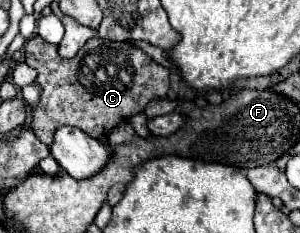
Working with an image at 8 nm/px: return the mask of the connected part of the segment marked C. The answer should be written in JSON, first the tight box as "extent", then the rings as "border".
{"extent":[24,35,170,147],"border":[[[36,35],[24,45],[24,53],[26,53],[24,61],[38,71],[36,81],[44,89],[40,97],[40,105],[32,109],[32,127],[34,127],[34,133],[40,137],[40,141],[46,143],[48,147],[54,143],[54,129],[64,125],[80,127],[86,135],[94,139],[108,137],[112,129],[116,129],[126,119],[142,113],[150,101],[166,97],[170,89],[170,69],[152,61],[140,47],[136,47],[130,41],[108,41],[102,37],[92,37],[78,51],[76,57],[64,59],[64,57],[58,57],[58,45],[46,43],[40,35]]]}

